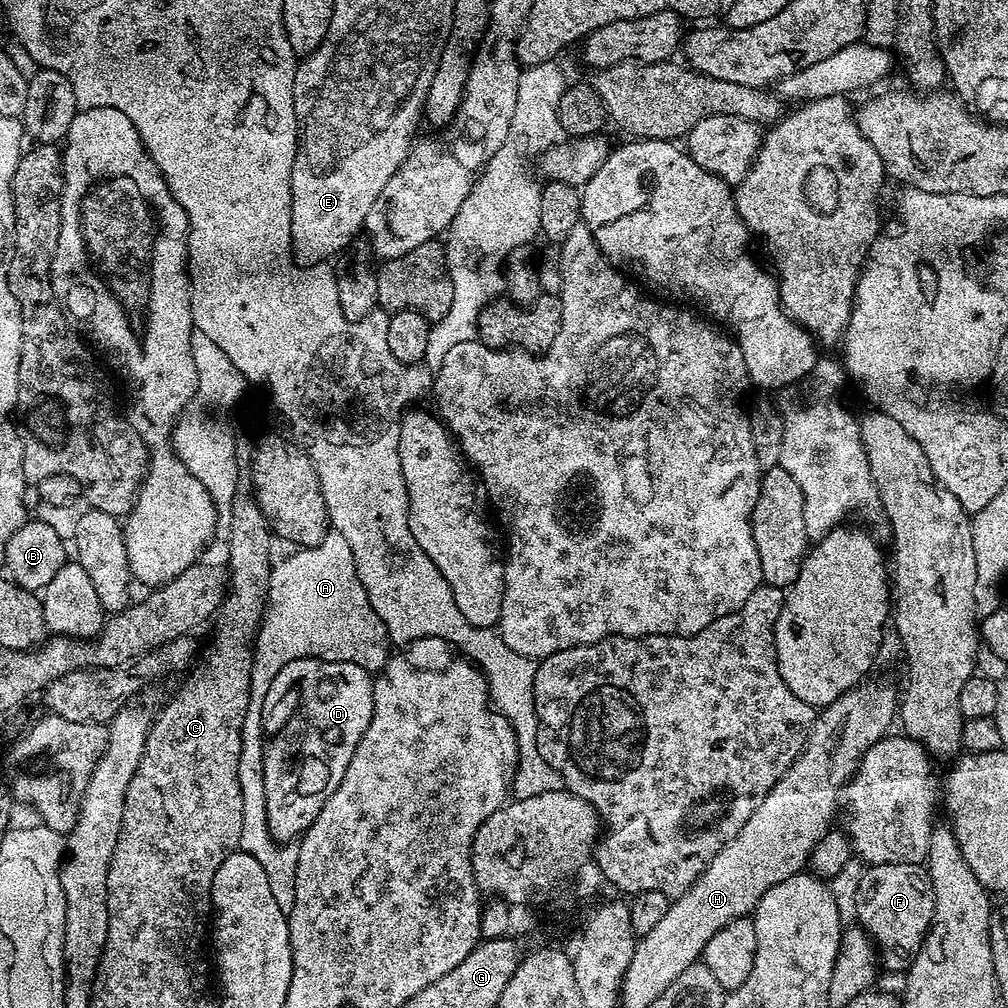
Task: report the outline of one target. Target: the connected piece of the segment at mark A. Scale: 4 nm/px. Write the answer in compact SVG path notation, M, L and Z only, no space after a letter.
M337 535L334 542L336 548L321 546L318 548L300 548L293 556L284 560L284 573L279 573L274 587L270 592L270 607L266 619L254 636L254 655L252 658L252 673L248 687L248 705L244 711L244 721L240 730L240 757L238 762L238 782L240 789L246 794L259 793L264 782L264 695L270 690L270 682L292 660L302 660L309 655L308 644L324 662L339 662L345 660L351 664L362 666L370 674L379 673L388 663L390 637L382 618L376 616L374 606L370 606L370 598L362 586L356 573L354 554L350 550L350 542Z

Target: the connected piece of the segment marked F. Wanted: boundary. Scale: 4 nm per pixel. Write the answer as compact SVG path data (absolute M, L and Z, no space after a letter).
M873 864L865 867L856 895L855 919L858 921L859 927L871 937L872 943L882 957L883 967L887 971L905 971L913 958L920 953L920 947L924 944L924 935L928 933L928 927L934 918L935 905L936 895L932 893L932 881L922 871L921 865Z

